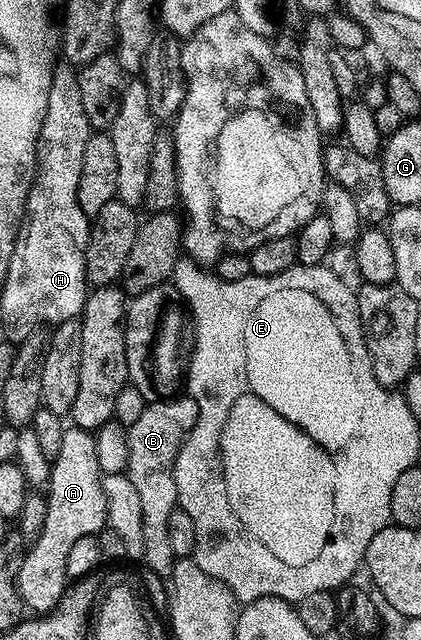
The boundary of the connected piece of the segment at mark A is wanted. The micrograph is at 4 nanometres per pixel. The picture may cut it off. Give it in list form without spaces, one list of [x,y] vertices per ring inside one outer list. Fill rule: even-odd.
[[[76,426],[66,427],[63,434],[63,443],[59,445],[59,454],[51,461],[49,472],[49,492],[47,491],[47,522],[43,522],[43,530],[36,540],[28,545],[23,562],[19,566],[17,575],[17,593],[21,596],[22,605],[29,608],[30,613],[44,614],[50,612],[57,605],[59,598],[67,587],[67,554],[71,545],[79,538],[96,536],[106,527],[107,498],[103,498],[102,474],[99,470],[99,461],[95,455],[95,438],[93,432],[87,428]]]

